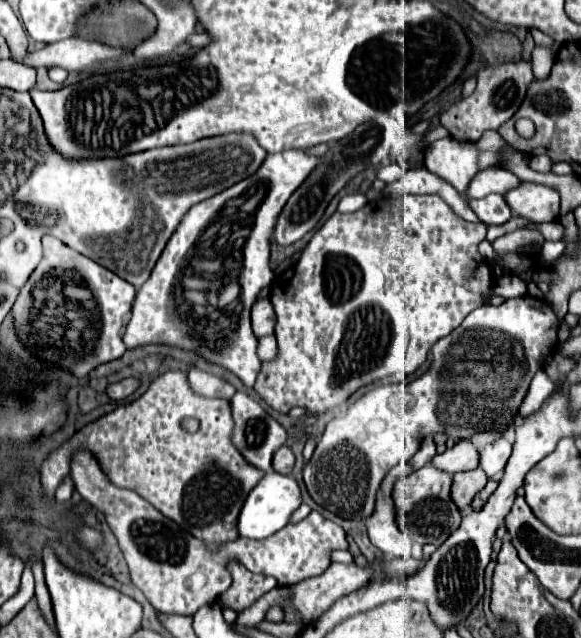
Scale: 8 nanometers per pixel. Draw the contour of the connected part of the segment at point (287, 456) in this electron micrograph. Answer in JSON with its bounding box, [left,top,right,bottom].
[273,445,295,475]

